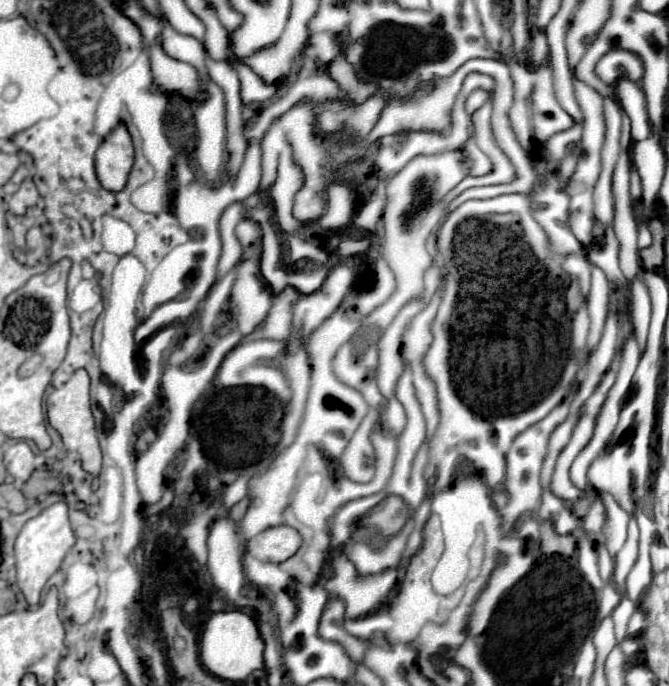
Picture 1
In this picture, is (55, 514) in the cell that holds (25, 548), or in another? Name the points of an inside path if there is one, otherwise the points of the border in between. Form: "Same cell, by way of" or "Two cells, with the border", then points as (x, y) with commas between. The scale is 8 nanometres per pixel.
Same cell, by way of (41, 535)

